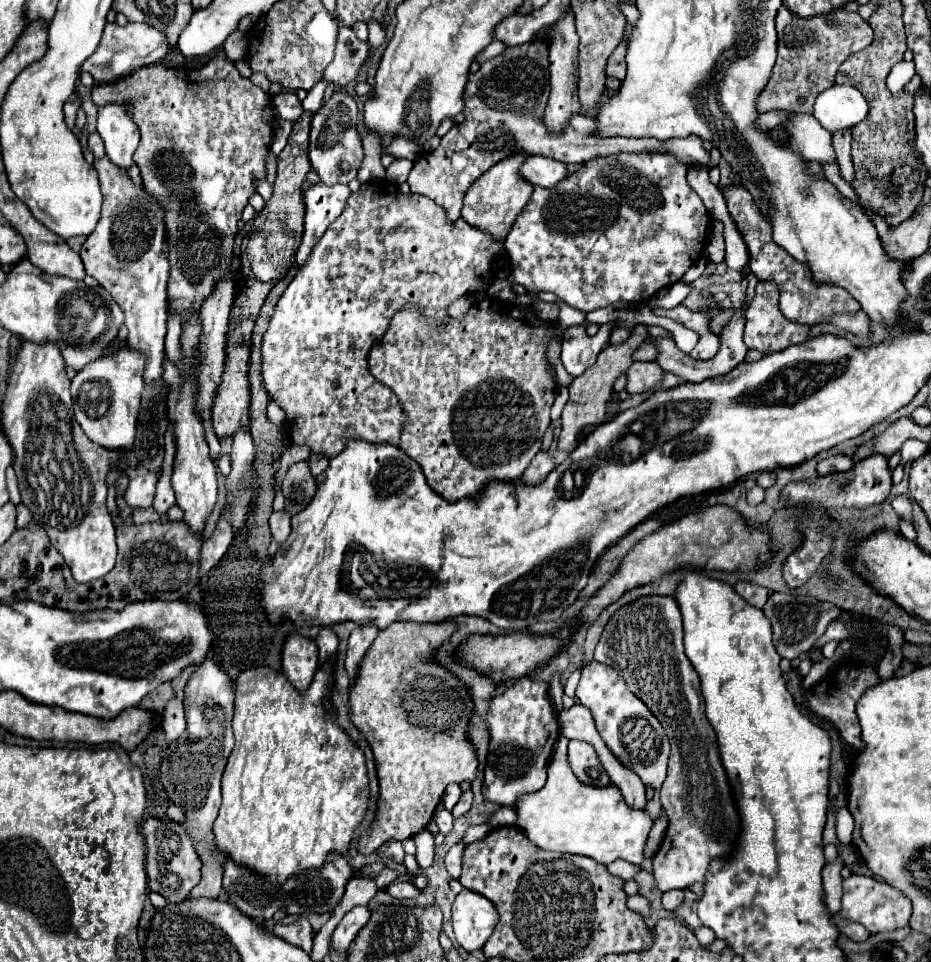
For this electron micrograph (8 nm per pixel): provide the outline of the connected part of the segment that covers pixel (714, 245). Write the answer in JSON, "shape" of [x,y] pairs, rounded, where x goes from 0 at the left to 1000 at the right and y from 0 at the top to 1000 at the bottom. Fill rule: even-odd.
{"shape":[[[765,229],[763,233],[763,243],[760,243],[760,268],[767,274],[778,272],[778,245],[776,245],[776,233],[771,229]]]}

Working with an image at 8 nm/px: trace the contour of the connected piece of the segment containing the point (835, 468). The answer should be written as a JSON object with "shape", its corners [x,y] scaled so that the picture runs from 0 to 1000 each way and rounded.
{"shape":[[[900,472],[900,474],[892,474],[887,478],[881,478],[879,484],[876,484],[876,491],[879,491],[879,495],[889,495],[889,493],[896,493],[896,491],[907,491],[915,484],[917,484],[917,480],[911,478],[911,474]]]}

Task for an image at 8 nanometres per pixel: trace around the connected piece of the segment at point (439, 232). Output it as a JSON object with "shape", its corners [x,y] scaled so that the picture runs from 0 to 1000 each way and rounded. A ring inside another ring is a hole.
{"shape":[[[397,187],[397,189],[389,191],[385,200],[378,200],[374,210],[372,210],[372,216],[367,218],[367,222],[352,235],[348,245],[339,252],[339,256],[335,258],[331,270],[327,272],[327,277],[320,281],[320,285],[316,287],[316,291],[311,293],[311,297],[307,299],[303,310],[299,312],[296,324],[290,333],[290,339],[288,339],[288,343],[284,347],[284,356],[281,356],[281,368],[284,368],[281,393],[284,393],[284,401],[290,410],[290,414],[294,418],[299,418],[307,428],[305,447],[309,449],[311,459],[314,462],[324,462],[324,455],[327,455],[327,462],[331,462],[335,466],[335,470],[348,472],[352,476],[365,472],[369,468],[374,455],[393,457],[393,459],[402,459],[402,462],[423,462],[423,464],[427,464],[430,445],[434,441],[432,424],[430,424],[423,407],[419,403],[412,403],[412,399],[408,399],[406,395],[400,395],[400,389],[395,387],[393,370],[395,370],[402,353],[408,353],[408,349],[412,349],[412,345],[417,343],[421,324],[425,324],[425,320],[430,320],[432,316],[438,316],[438,314],[453,316],[458,328],[470,328],[473,333],[479,333],[481,331],[481,324],[479,324],[481,316],[485,316],[494,308],[507,306],[518,295],[520,295],[520,301],[522,301],[533,291],[533,283],[528,281],[528,272],[541,262],[544,260],[541,260],[539,252],[528,249],[528,245],[516,241],[513,237],[507,237],[505,233],[501,233],[494,227],[490,229],[490,233],[481,233],[481,229],[477,229],[477,218],[468,210],[460,208],[458,204],[432,202],[432,200],[427,200],[427,193],[417,189],[417,187]]]}

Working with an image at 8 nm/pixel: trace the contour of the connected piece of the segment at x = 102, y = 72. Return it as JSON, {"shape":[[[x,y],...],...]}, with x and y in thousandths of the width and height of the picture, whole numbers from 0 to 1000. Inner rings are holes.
{"shape":[[[114,25],[107,48],[86,69],[86,75],[95,75],[103,87],[116,87],[116,85],[135,81],[155,69],[174,64],[180,54],[183,54],[183,48],[178,46],[178,37],[172,37],[168,29],[159,29],[157,25],[135,25],[135,27]]]}

